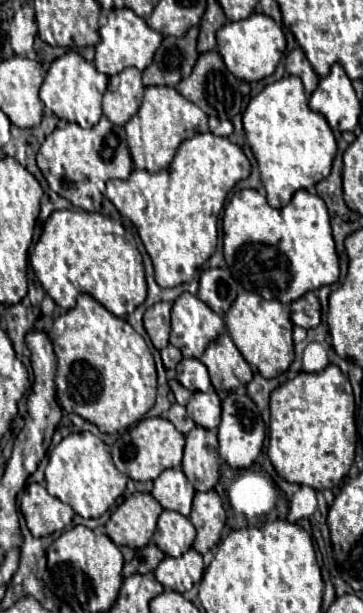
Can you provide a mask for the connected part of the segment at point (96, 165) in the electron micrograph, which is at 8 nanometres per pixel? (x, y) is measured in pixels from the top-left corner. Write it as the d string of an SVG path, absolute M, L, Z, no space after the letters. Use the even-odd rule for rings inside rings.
M105 115L95 127L89 129L83 129L77 123L59 125L43 141L37 155L37 165L43 171L49 187L83 211L99 211L106 182L127 179L133 171L125 129L121 125L113 125Z

